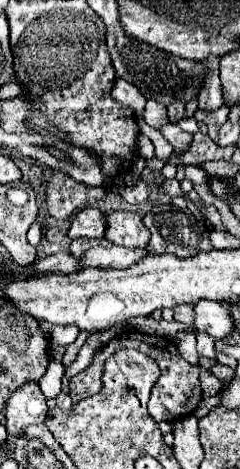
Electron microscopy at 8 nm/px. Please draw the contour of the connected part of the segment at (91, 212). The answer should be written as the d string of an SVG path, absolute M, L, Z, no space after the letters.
M84 208L80 210L72 224L70 224L70 230L68 230L68 236L70 238L78 238L78 236L84 236L84 238L102 238L104 236L104 214L98 210L98 208Z

